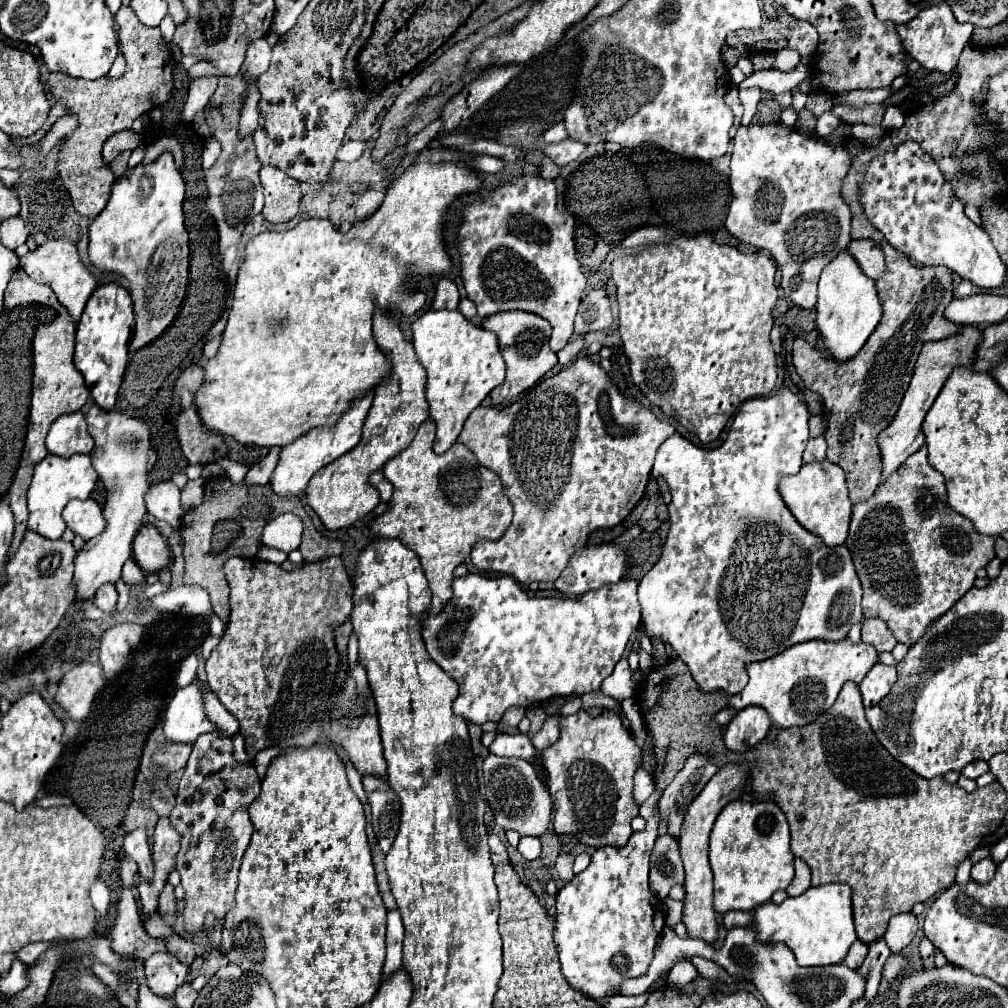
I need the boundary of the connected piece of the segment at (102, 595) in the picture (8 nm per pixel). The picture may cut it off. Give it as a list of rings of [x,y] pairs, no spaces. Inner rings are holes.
[[[101,586],[97,590],[97,594],[95,594],[95,604],[105,612],[115,610],[115,606],[117,606],[117,590],[115,590],[115,586]]]

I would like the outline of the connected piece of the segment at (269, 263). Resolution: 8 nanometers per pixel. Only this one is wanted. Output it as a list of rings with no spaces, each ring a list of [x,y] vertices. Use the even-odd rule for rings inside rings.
[[[439,140],[429,142],[429,146],[419,152],[417,156],[405,156],[399,168],[405,168],[399,176],[393,176],[389,186],[387,186],[387,194],[385,200],[381,204],[381,208],[367,220],[355,222],[353,228],[345,234],[341,234],[339,230],[335,230],[331,226],[329,220],[301,220],[295,228],[287,230],[287,232],[263,232],[259,236],[255,236],[253,240],[247,242],[247,250],[245,250],[245,262],[239,268],[239,276],[237,276],[237,284],[235,284],[235,298],[233,298],[233,308],[227,320],[227,326],[223,330],[221,336],[221,346],[215,358],[205,360],[205,374],[203,374],[203,386],[199,386],[197,394],[195,394],[195,406],[199,412],[199,418],[203,422],[203,426],[207,426],[213,432],[221,432],[225,436],[231,436],[233,440],[237,440],[239,444],[257,444],[257,446],[287,446],[291,442],[295,442],[299,436],[303,436],[305,432],[309,432],[315,426],[333,426],[351,406],[351,402],[359,396],[363,396],[367,390],[375,388],[383,378],[387,378],[389,374],[389,360],[385,358],[385,354],[379,350],[373,332],[371,332],[371,318],[373,318],[373,310],[375,306],[385,306],[393,312],[395,318],[401,316],[409,316],[415,314],[423,308],[425,304],[425,294],[423,292],[409,292],[405,288],[407,282],[407,272],[411,274],[431,274],[437,276],[437,272],[447,272],[451,268],[451,258],[447,256],[445,244],[443,244],[443,222],[445,222],[445,214],[449,204],[459,198],[465,192],[473,192],[479,188],[479,180],[477,176],[469,170],[469,164],[465,160],[459,162],[441,162],[441,164],[431,164],[427,152],[429,150],[439,150],[443,148],[443,144]]]

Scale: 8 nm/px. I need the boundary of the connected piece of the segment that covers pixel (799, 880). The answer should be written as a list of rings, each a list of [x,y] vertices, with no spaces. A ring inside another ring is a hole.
[[[795,858],[795,878],[793,878],[793,882],[787,886],[787,894],[789,894],[789,896],[799,896],[799,894],[803,894],[803,892],[811,886],[809,880],[811,880],[811,872],[809,872],[807,864],[805,864],[803,860]]]

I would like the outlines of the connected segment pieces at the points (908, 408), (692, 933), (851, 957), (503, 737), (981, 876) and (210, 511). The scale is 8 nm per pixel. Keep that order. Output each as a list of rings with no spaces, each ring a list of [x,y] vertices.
[[[965,326],[965,328],[961,328],[961,332],[957,332],[949,338],[937,340],[937,342],[925,342],[925,346],[917,358],[915,372],[913,372],[911,384],[907,388],[907,394],[899,406],[899,412],[897,412],[895,420],[889,424],[889,428],[885,428],[879,436],[879,448],[881,448],[881,456],[883,456],[883,478],[881,478],[881,482],[885,482],[885,478],[889,478],[889,474],[893,474],[907,456],[915,454],[925,444],[921,422],[923,422],[927,410],[935,402],[937,394],[941,392],[941,388],[947,382],[953,368],[971,364],[971,358],[975,358],[975,346],[979,346],[979,338],[983,338],[979,328]]]
[[[727,764],[723,766],[705,786],[705,790],[691,802],[687,808],[681,836],[679,836],[679,848],[681,848],[681,860],[685,866],[685,902],[683,902],[683,924],[687,926],[689,938],[701,938],[707,944],[713,944],[717,940],[717,916],[713,910],[713,874],[709,868],[709,834],[715,824],[717,814],[727,806],[731,800],[737,800],[745,788],[749,764]]]
[[[855,942],[855,946],[849,950],[849,954],[847,954],[847,958],[845,958],[845,964],[847,964],[849,968],[859,968],[859,966],[863,964],[867,952],[869,952],[869,946],[867,946],[867,944]]]
[[[497,734],[497,738],[489,746],[489,752],[495,756],[529,760],[535,754],[535,748],[527,734]]]
[[[987,856],[987,858],[983,858],[981,862],[973,864],[973,868],[971,868],[971,878],[977,880],[977,882],[981,882],[981,884],[985,884],[985,882],[989,882],[989,880],[993,878],[995,868],[997,868],[997,864],[993,862],[991,856]]]
[[[229,476],[209,478],[205,482],[203,504],[195,510],[185,512],[183,522],[181,522],[183,556],[185,556],[183,584],[203,586],[211,596],[213,612],[223,622],[227,622],[227,618],[229,618],[229,584],[223,578],[223,570],[215,570],[215,564],[223,564],[231,556],[255,558],[255,546],[261,546],[261,532],[263,532],[265,524],[285,512],[293,512],[303,520],[301,554],[307,562],[319,562],[329,556],[341,556],[343,544],[339,540],[327,540],[315,530],[301,500],[299,498],[279,498],[279,494],[273,494],[269,484],[245,486],[245,482],[233,484],[229,480]]]

